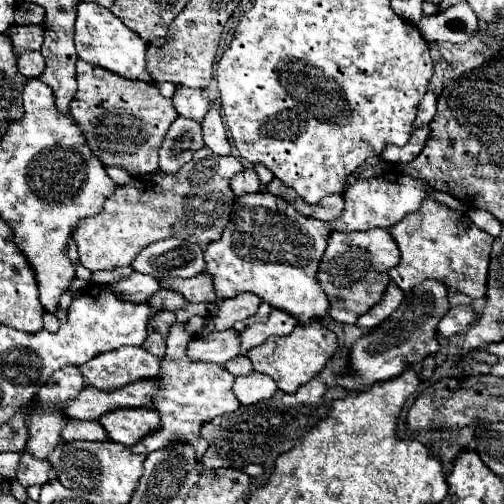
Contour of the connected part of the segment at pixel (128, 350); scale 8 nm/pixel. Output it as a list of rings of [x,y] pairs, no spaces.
[[[124,346],[104,352],[80,366],[86,386],[100,390],[116,390],[136,380],[154,378],[160,374],[162,360],[138,346]]]

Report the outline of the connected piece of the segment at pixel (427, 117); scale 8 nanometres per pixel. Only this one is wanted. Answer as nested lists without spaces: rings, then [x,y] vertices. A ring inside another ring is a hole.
[[[428,92],[428,94],[422,98],[420,106],[418,106],[418,116],[416,116],[416,120],[414,120],[414,128],[428,126],[430,120],[434,118],[434,114],[436,114],[436,96],[434,96],[432,92]]]

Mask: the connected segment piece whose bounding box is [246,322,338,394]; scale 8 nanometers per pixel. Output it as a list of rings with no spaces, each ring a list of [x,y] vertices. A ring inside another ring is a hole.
[[[320,322],[312,324],[300,324],[292,330],[292,334],[282,336],[282,338],[268,338],[262,346],[256,350],[248,352],[246,356],[252,360],[254,370],[268,374],[276,380],[278,388],[284,392],[296,392],[300,386],[310,382],[326,364],[328,360],[336,354],[338,350],[338,338],[334,332],[324,328]]]

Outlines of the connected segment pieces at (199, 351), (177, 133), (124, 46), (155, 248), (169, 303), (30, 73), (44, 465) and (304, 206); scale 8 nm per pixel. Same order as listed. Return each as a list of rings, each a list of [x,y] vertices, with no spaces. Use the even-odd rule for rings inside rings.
[[[214,330],[204,338],[194,338],[186,348],[186,356],[194,362],[200,360],[200,362],[226,364],[238,354],[240,354],[240,344],[236,330],[224,330],[224,332]]]
[[[176,118],[160,146],[158,170],[164,174],[176,174],[188,160],[192,160],[192,154],[202,146],[204,142],[200,124]]]
[[[80,2],[78,4],[78,16],[76,16],[76,50],[80,60],[90,62],[94,66],[106,68],[122,78],[128,80],[150,80],[148,72],[144,70],[144,54],[146,54],[146,42],[128,30],[108,8]]]
[[[166,238],[144,248],[132,262],[132,268],[160,280],[172,276],[192,278],[206,270],[206,262],[198,244],[180,238]]]
[[[160,288],[154,296],[150,296],[148,306],[154,308],[154,310],[170,310],[170,312],[176,312],[180,308],[186,308],[188,302],[176,290],[170,290],[170,288],[164,290],[164,288]]]
[[[28,50],[18,56],[18,70],[26,78],[36,78],[44,70],[44,56],[38,50]]]
[[[22,454],[20,458],[20,466],[18,466],[18,474],[16,480],[24,486],[44,486],[50,480],[50,462],[48,460],[36,460],[30,454]]]
[[[332,194],[332,196],[328,196],[328,198],[322,198],[318,204],[308,204],[308,202],[304,202],[304,200],[298,198],[298,196],[290,198],[288,202],[290,202],[300,214],[304,214],[304,216],[308,216],[308,218],[324,220],[324,222],[340,218],[340,214],[342,214],[342,210],[344,210],[344,198],[342,198],[342,194]]]

